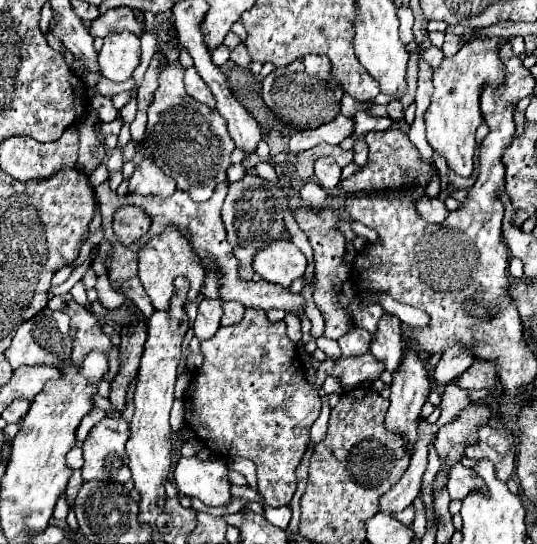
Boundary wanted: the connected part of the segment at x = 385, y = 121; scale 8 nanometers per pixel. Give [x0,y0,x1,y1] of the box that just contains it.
[353,111,391,139]

